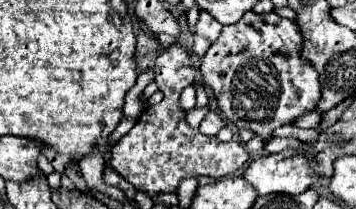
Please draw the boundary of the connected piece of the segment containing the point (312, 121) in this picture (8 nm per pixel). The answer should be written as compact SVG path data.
M311 111L311 113L307 113L307 115L301 115L301 117L297 117L293 125L297 125L297 127L303 127L303 129L305 129L305 127L319 127L319 125L323 123L323 115L325 115L325 113Z

